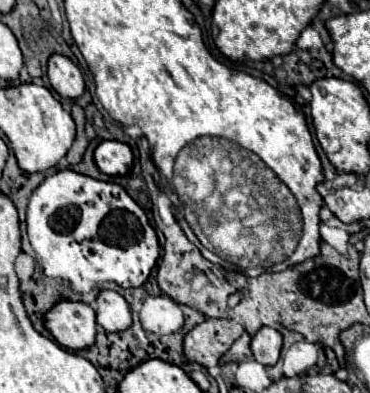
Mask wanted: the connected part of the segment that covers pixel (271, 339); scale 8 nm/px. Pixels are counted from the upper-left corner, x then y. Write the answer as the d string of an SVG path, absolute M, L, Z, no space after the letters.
M260 328L254 338L252 338L252 354L254 358L264 364L264 366L274 366L280 358L280 350L282 350L282 336L278 330L274 328Z

